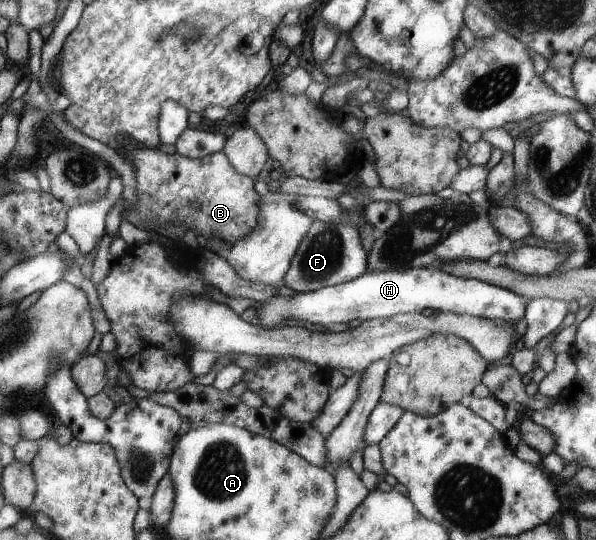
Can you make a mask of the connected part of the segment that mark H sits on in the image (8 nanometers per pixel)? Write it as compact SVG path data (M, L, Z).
M425 266L425 267L414 267L414 268L405 268L405 269L394 269L394 270L378 270L374 269L372 271L366 271L364 274L361 274L360 276L357 276L356 278L353 278L352 280L346 281L345 283L340 283L337 285L327 286L321 289L318 289L317 291L308 291L307 293L296 293L292 298L288 298L287 296L280 296L279 294L274 295L268 302L263 303L262 306L258 308L255 308L257 311L257 315L260 318L260 326L262 325L264 328L274 328L274 327L286 327L284 326L284 322L286 320L303 320L306 322L312 322L316 324L321 324L322 326L328 326L328 324L338 324L341 322L352 322L355 318L360 318L363 321L368 319L377 319L377 318L386 318L391 317L392 315L398 314L398 313L420 313L424 309L432 309L434 312L442 311L442 312L453 312L453 313L460 313L475 317L480 317L483 319L498 319L499 321L504 322L516 322L516 320L521 320L521 323L523 323L523 318L525 316L525 308L527 307L527 302L515 292L512 292L511 290L500 288L499 286L494 286L491 284L488 284L487 282L476 280L476 279L465 279L462 277L455 277L454 275L445 273L443 270L440 270L436 266Z

